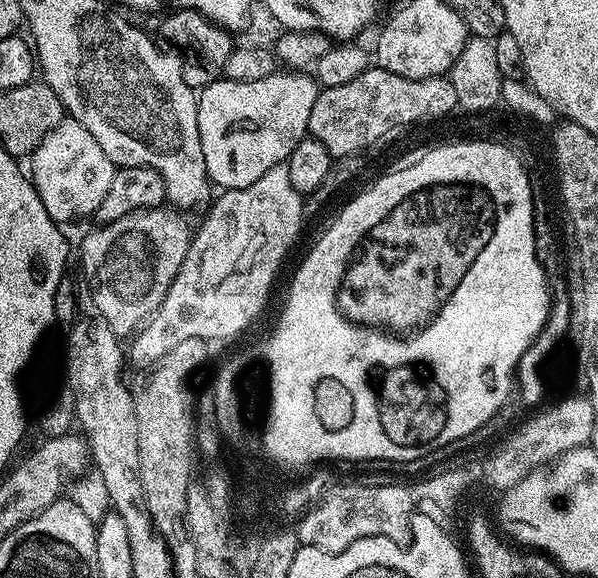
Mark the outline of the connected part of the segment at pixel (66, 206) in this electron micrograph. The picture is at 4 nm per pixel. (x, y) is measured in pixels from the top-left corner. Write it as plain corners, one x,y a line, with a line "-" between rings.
63,119
54,130
51,131
40,144
36,151
28,158
28,176
34,182
34,189
40,195
40,203
44,203
44,211
53,221
65,223
65,221
78,221
81,217
97,214
100,203
104,203
104,195
108,195
108,187
112,187
114,170
116,168
104,155
100,143
92,139
92,131
73,119

